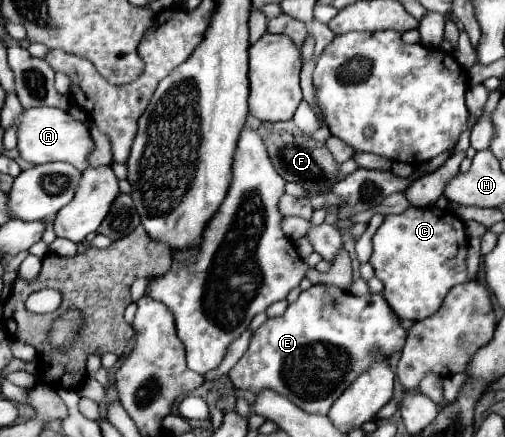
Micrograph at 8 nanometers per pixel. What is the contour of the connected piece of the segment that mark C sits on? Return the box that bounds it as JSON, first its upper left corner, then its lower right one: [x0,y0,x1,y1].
[371,206,469,320]

